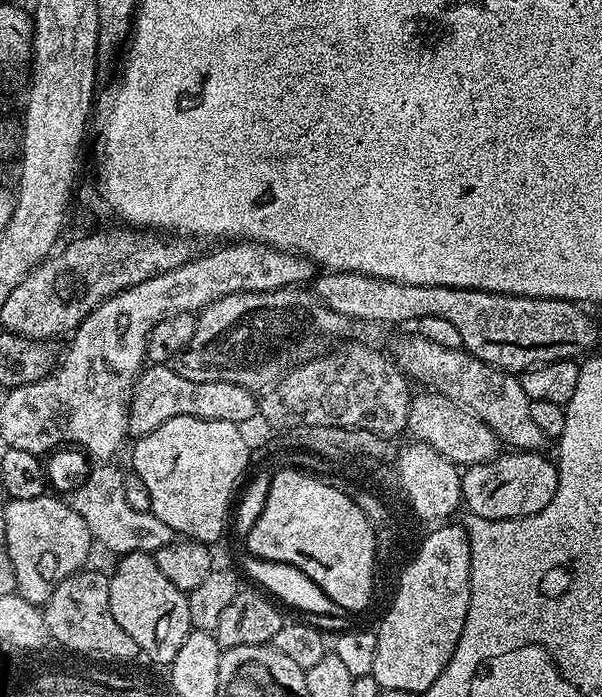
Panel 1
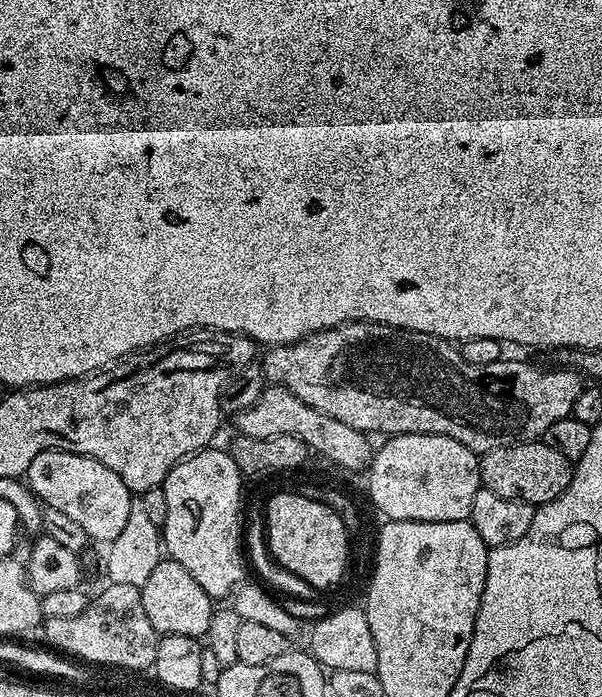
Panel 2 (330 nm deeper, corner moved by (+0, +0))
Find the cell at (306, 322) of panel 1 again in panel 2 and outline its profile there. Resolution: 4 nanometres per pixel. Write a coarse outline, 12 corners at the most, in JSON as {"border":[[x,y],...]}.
{"border":[[352,320],[278,344],[265,381],[346,426],[483,454],[540,440],[567,366],[470,366]]}

